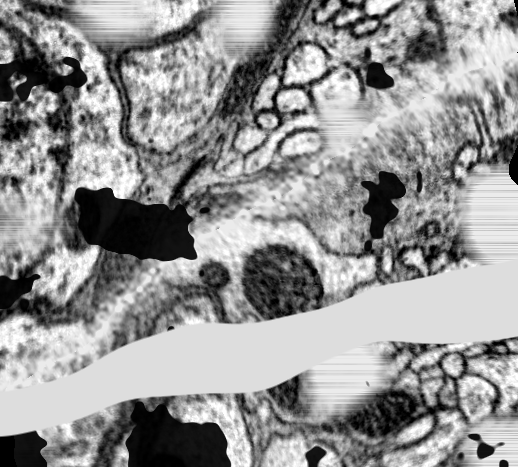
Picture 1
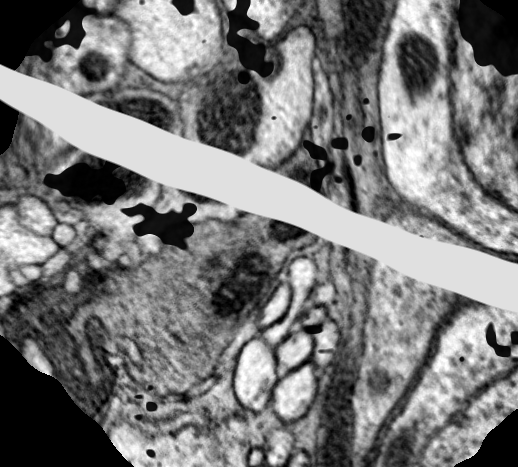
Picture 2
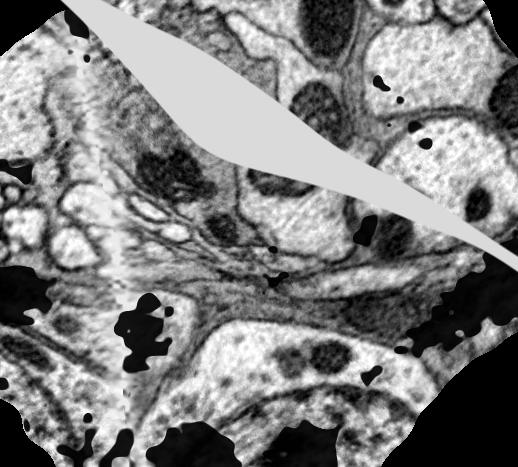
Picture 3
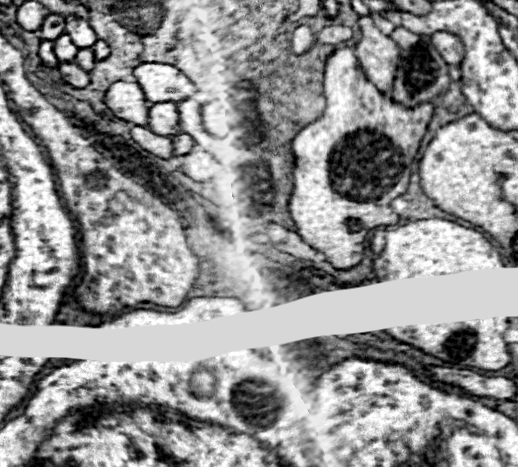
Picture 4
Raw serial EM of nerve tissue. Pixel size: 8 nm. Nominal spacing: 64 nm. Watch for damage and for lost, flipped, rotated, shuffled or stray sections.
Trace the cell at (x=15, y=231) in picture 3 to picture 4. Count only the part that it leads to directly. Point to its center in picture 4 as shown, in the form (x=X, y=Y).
(x=84, y=58)

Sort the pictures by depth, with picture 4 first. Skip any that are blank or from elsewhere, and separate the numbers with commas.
4, 1, 2, 3

